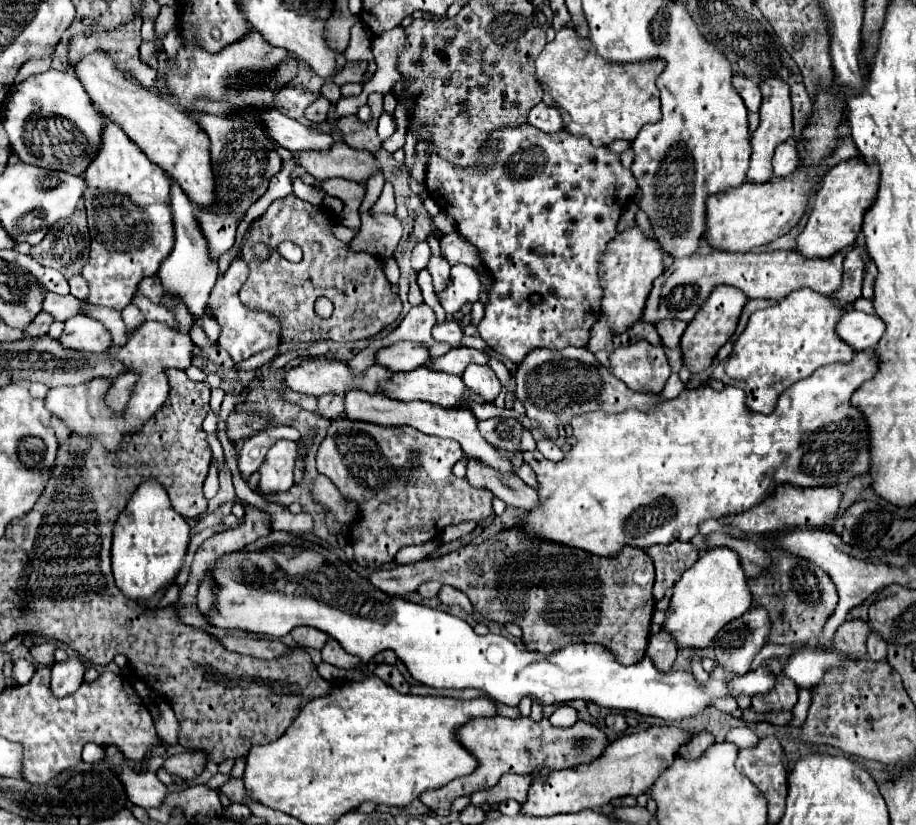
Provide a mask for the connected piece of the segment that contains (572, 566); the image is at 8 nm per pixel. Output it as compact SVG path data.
M505 528L493 534L481 546L463 546L439 558L425 558L421 562L407 566L383 568L373 572L369 578L373 586L385 590L391 596L405 596L409 592L415 592L419 584L429 580L439 580L441 584L449 584L465 592L473 608L483 618L491 618L499 624L517 624L523 630L523 644L527 650L553 654L555 650L561 650L563 646L575 642L591 642L609 648L615 654L615 658L623 662L623 666L639 662L645 656L651 614L655 608L655 600L651 594L655 582L655 568L647 550L627 546L615 558L601 558L577 548L527 538L519 528Z

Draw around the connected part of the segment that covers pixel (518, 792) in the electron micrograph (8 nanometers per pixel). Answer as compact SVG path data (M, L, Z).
M505 774L497 786L493 786L491 790L485 792L475 792L471 794L471 804L481 806L481 802L489 802L491 806L503 802L503 800L517 800L519 804L527 798L527 788L531 786L535 774L527 774L527 776L515 776L515 774Z

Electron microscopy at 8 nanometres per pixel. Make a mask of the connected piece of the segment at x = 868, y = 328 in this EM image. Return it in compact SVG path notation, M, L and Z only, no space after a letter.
M847 310L837 324L839 338L843 338L855 352L875 350L885 332L885 324L879 316L871 316L859 310Z

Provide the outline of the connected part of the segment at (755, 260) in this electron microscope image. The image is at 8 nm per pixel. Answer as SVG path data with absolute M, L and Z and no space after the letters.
M715 250L707 256L693 254L689 258L679 258L671 264L671 268L659 276L649 294L643 320L657 322L663 318L677 318L683 322L691 322L703 302L709 298L715 286L735 286L745 292L747 298L767 298L781 300L787 294L799 288L811 288L819 294L831 294L841 286L843 274L843 254L833 254L831 258L803 258L803 254L795 254L795 250L775 250L775 252L759 252L759 254L731 254Z

